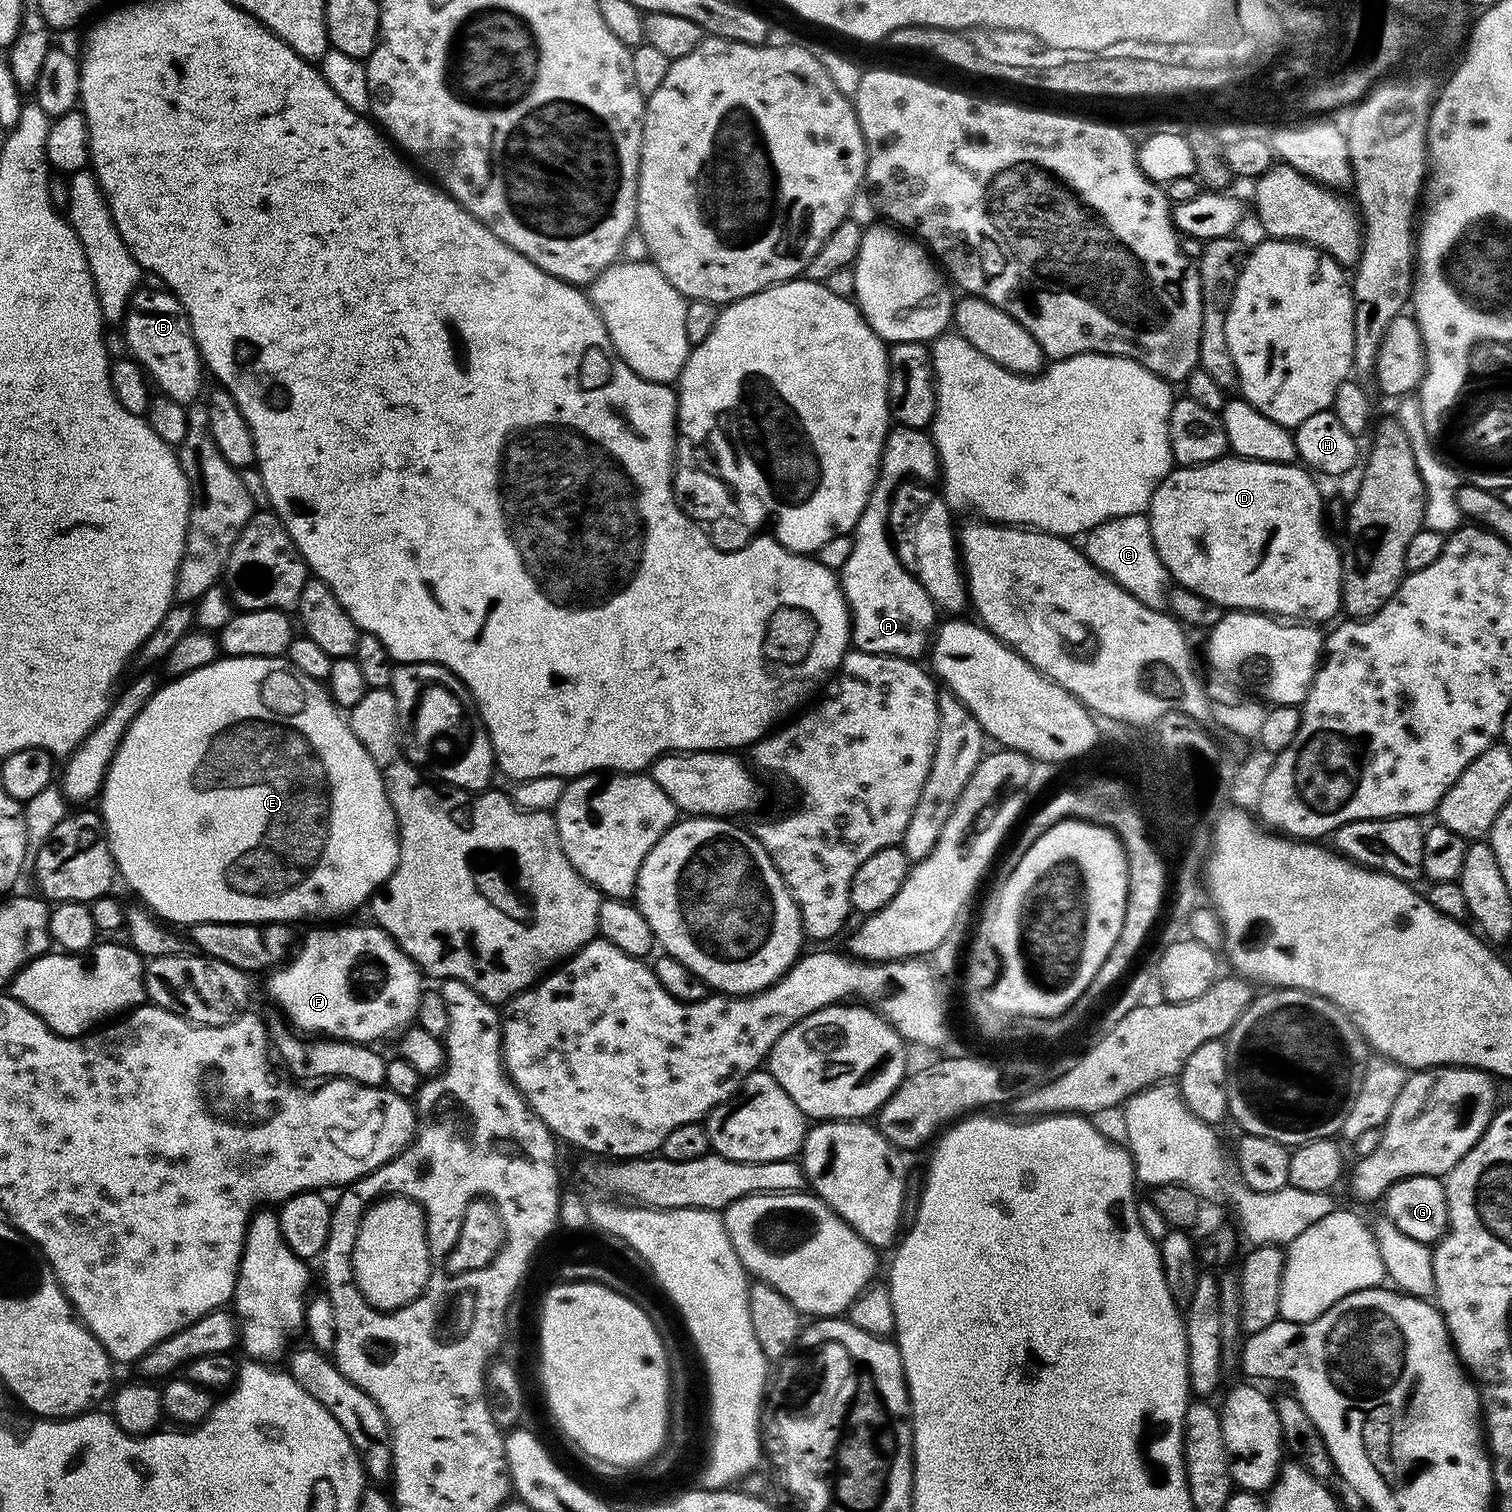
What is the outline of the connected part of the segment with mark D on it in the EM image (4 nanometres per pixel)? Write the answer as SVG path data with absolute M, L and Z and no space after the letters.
M1229 454L1222 460L1209 464L1193 464L1191 466L1176 466L1168 477L1155 485L1152 490L1152 500L1146 511L1148 525L1154 538L1154 546L1166 566L1169 577L1179 587L1188 588L1198 593L1202 598L1219 604L1225 610L1247 610L1271 614L1277 618L1295 618L1300 622L1320 622L1328 620L1337 611L1341 611L1340 595L1342 594L1342 559L1341 549L1336 549L1334 541L1328 537L1324 529L1324 500L1320 497L1320 488L1315 484L1313 473L1299 463L1279 464L1278 462L1262 462L1261 460L1246 460L1235 454Z

